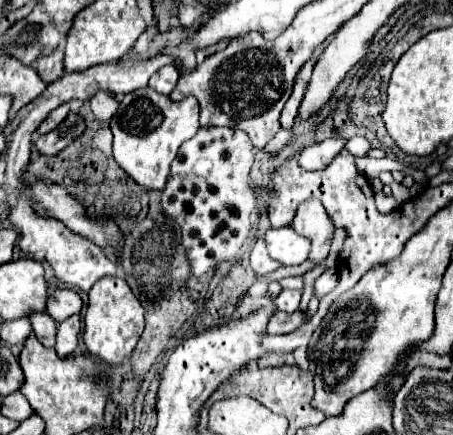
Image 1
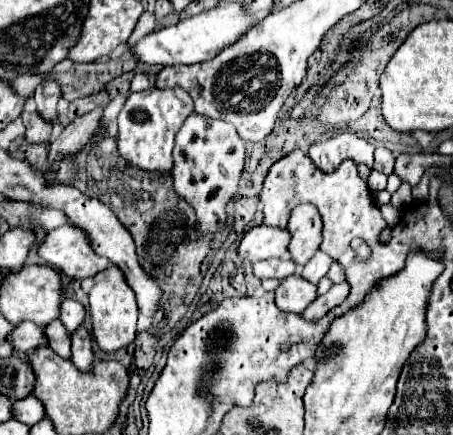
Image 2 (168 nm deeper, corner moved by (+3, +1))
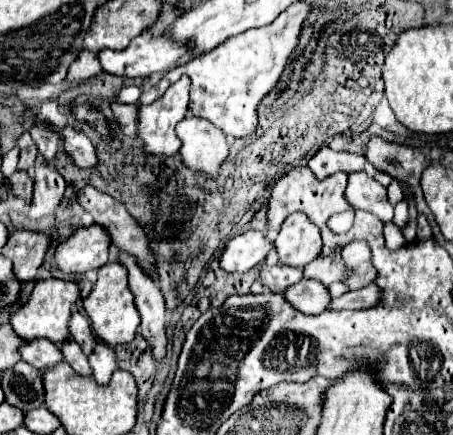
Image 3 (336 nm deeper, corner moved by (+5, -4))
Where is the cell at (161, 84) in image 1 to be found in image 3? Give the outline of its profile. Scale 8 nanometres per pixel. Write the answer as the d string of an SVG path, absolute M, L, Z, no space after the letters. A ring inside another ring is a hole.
M124 86L124 88L118 92L116 100L118 100L118 102L126 102L126 104L138 104L140 94L142 94L142 92L140 92L138 86Z

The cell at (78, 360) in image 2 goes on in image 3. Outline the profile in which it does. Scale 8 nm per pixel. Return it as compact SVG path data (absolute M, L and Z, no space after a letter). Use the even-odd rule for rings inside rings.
M100 342L96 346L96 350L94 350L94 354L88 360L90 360L90 366L94 370L94 380L98 384L106 386L110 382L110 378L112 378L112 372L118 368L114 348L110 348L110 346L106 346L106 344Z

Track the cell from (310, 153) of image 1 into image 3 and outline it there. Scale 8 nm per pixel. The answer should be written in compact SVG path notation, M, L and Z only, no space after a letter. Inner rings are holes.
M328 146L320 148L314 158L310 158L308 166L314 172L318 180L324 180L336 172L356 172L362 170L366 160L362 154L352 154L352 152L336 152Z

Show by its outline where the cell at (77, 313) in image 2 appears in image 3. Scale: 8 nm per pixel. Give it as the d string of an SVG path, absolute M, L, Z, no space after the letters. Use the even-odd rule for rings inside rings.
M74 312L72 320L70 320L70 330L72 330L72 340L76 340L82 346L84 354L90 356L94 352L94 346L96 346L96 338L90 330L90 322L82 314Z

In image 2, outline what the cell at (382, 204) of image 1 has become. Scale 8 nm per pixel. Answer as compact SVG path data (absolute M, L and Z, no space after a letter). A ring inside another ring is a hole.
M382 203L382 205L378 205L378 209L380 209L382 217L386 219L388 227L394 227L400 221L400 211L392 203Z

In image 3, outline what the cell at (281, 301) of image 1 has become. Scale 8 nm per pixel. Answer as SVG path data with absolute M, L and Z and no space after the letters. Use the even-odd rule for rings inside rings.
M302 278L298 284L290 286L290 290L286 290L284 294L286 300L304 314L322 314L332 302L328 288L322 282L308 278Z

